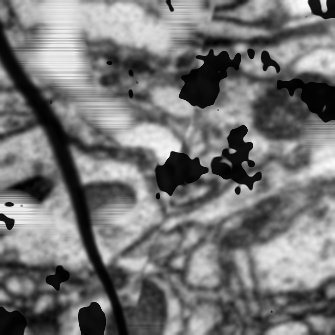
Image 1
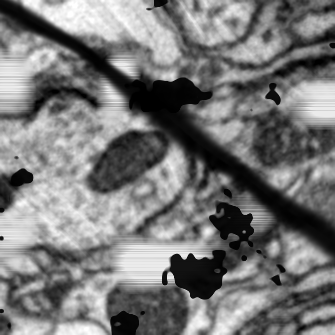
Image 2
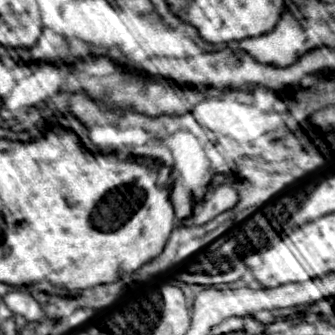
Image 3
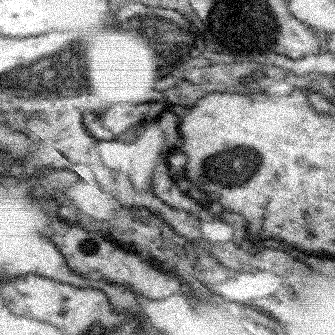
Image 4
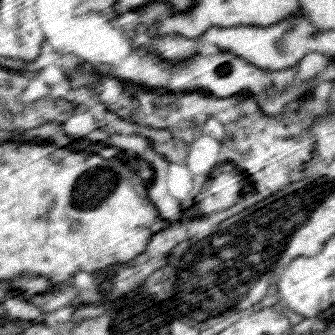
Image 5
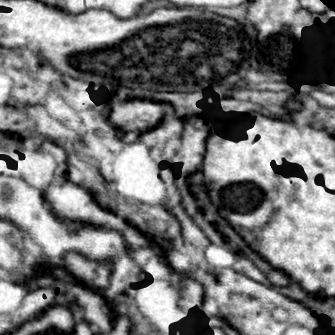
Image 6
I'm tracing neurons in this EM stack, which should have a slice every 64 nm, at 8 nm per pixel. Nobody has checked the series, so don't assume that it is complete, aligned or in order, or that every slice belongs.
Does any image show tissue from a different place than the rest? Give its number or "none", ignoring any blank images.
none

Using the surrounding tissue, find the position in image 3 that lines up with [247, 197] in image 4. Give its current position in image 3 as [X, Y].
[86, 183]

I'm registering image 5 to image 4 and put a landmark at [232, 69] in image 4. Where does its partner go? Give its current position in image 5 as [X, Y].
[133, 278]

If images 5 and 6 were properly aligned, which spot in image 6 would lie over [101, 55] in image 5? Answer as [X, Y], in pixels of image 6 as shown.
[155, 298]

